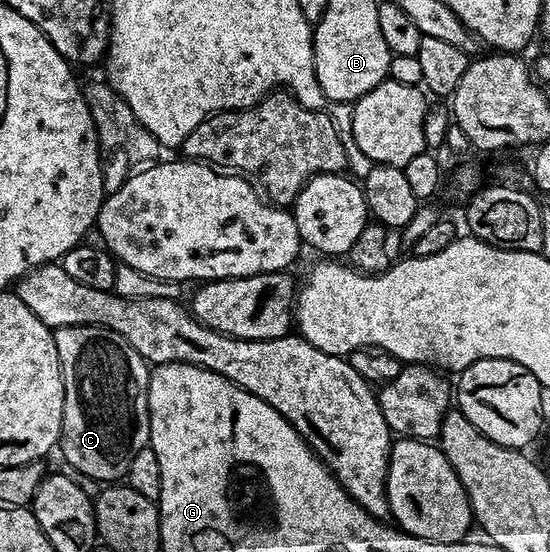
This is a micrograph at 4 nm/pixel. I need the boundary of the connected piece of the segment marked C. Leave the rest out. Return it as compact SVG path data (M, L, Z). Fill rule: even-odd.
M97 325L55 330L64 380L64 410L58 444L66 459L99 483L116 483L127 474L130 459L149 448L149 362L118 331Z

